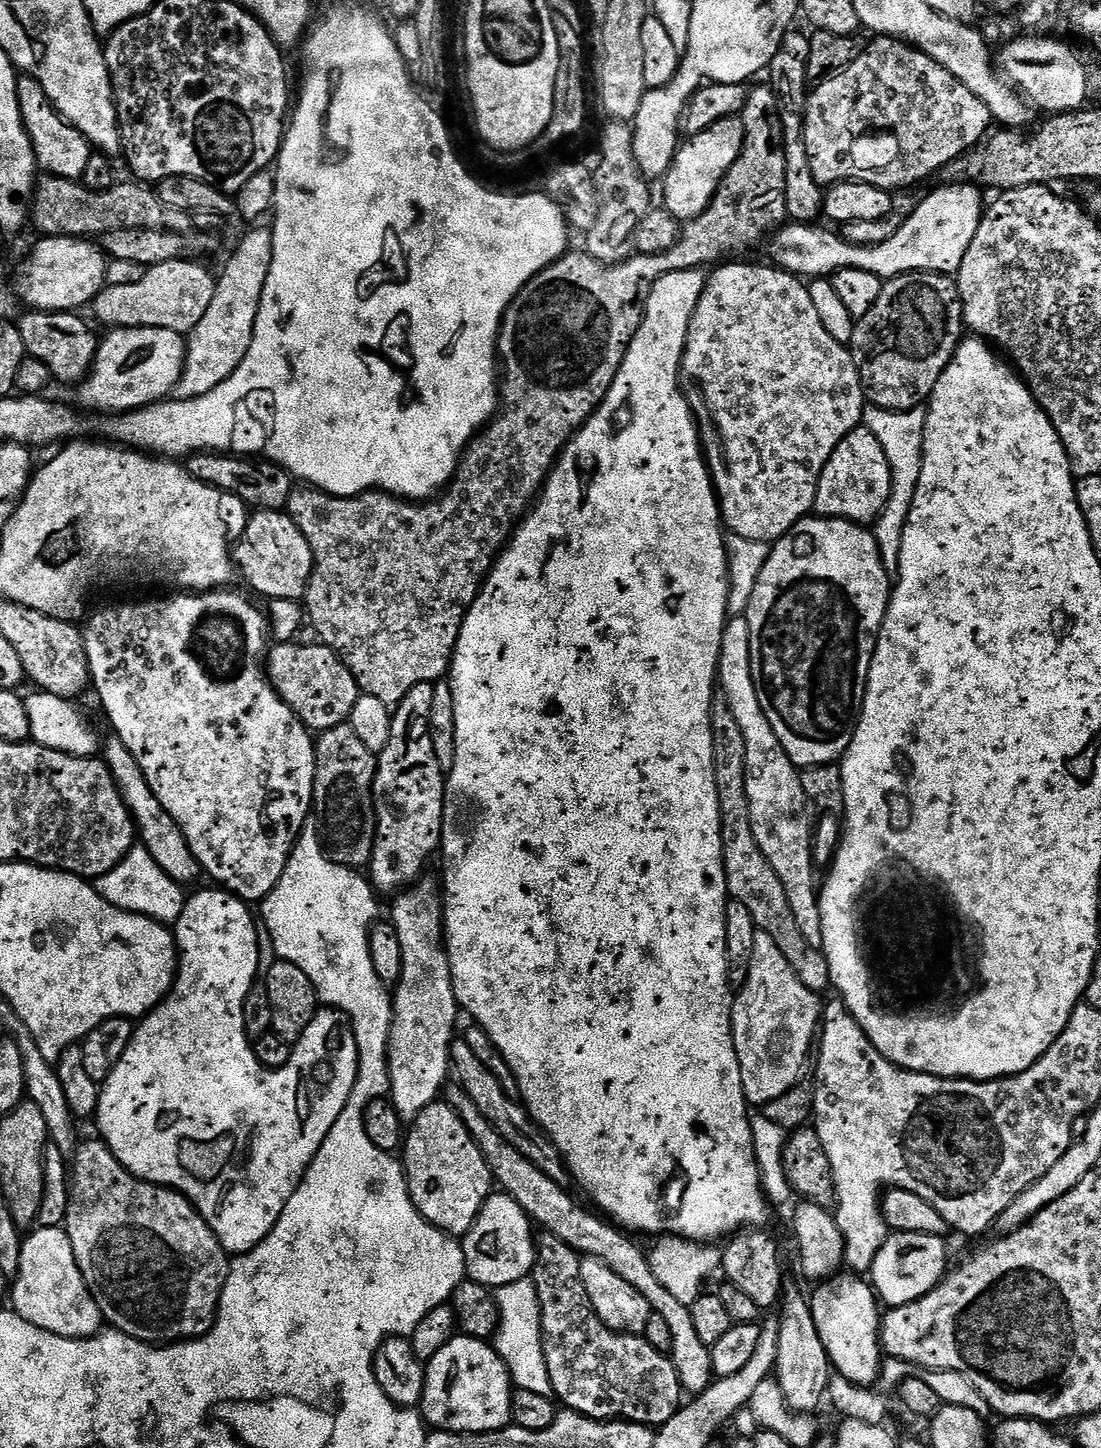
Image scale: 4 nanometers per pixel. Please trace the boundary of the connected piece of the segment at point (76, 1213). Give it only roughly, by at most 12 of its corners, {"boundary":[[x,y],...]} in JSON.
{"boundary":[[103,1139],[62,1227],[115,1331],[200,1339],[230,1254]]}

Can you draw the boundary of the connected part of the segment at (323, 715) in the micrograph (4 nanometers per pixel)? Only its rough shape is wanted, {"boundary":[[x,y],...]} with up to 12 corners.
{"boundary":[[277,643],[266,675],[319,734],[362,693],[333,648]]}

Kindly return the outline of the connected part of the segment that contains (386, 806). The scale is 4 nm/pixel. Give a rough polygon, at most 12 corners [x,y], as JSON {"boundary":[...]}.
{"boundary":[[435,683],[395,705],[378,753],[370,883],[396,894],[437,855],[445,769]]}

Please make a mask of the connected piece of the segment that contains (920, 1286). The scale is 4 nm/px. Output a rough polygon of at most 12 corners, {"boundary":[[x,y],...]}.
{"boundary":[[892,1232],[870,1284],[888,1308],[930,1294],[950,1268],[941,1237]]}

